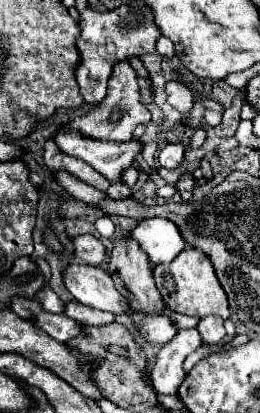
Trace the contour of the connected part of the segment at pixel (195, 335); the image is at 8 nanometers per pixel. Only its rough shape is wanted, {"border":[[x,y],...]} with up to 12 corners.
{"border":[[197,329],[177,335],[157,355],[153,387],[177,393],[183,361],[203,341]]}

